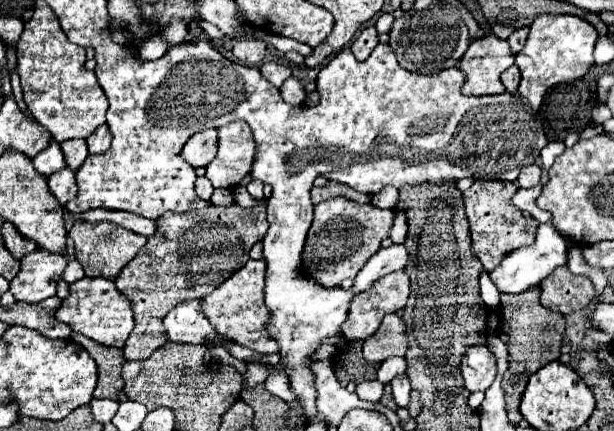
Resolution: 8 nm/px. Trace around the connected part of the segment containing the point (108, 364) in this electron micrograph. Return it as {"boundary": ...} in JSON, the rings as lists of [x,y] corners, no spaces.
{"boundary":[[[73,333],[71,339],[83,349],[87,349],[97,363],[99,383],[93,395],[97,399],[117,399],[119,391],[123,389],[123,379],[121,379],[121,367],[125,363],[123,351],[117,347],[105,347],[93,339],[83,337],[81,333]]]}

